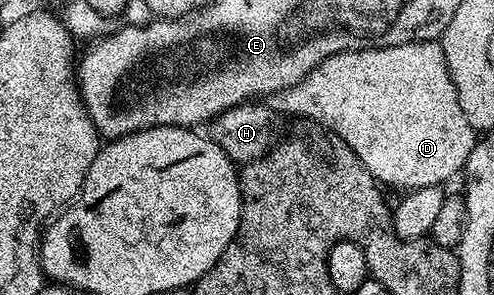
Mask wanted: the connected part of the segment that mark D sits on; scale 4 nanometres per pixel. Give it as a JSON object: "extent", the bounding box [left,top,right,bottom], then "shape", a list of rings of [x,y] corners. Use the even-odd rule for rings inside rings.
{"extent":[277,39,477,189],"shape":[[[417,39],[414,43],[392,47],[367,47],[363,51],[342,51],[329,56],[314,67],[303,80],[277,95],[280,112],[300,115],[320,123],[320,128],[341,137],[353,153],[369,169],[380,184],[414,189],[436,187],[446,179],[462,172],[467,166],[469,153],[477,142],[477,133],[461,113],[457,89],[447,68],[442,42],[434,39]]]}

